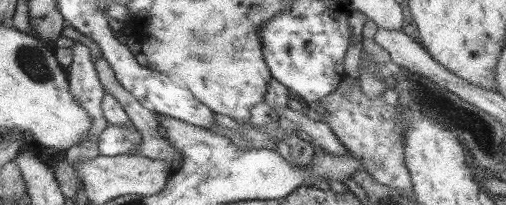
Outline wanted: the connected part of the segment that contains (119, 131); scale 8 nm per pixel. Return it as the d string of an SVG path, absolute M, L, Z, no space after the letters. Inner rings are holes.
M108 124L99 137L99 150L102 156L128 155L139 147L141 135L134 131L133 124L117 126Z

